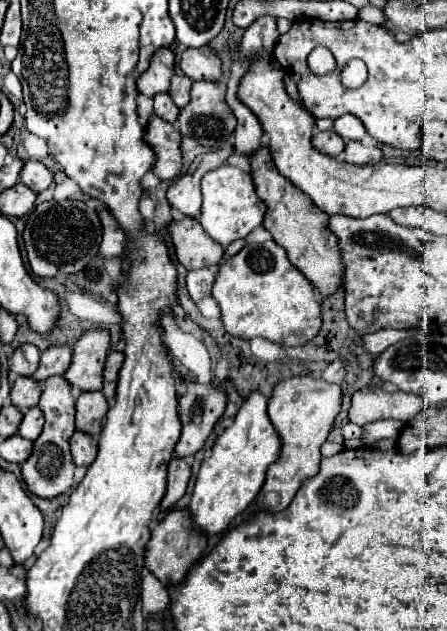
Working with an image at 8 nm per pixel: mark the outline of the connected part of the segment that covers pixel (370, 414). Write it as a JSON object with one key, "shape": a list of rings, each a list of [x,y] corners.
{"shape":[[[364,386],[352,396],[350,420],[358,426],[364,426],[382,418],[412,422],[424,410],[424,406],[426,404],[422,402],[422,398],[418,398],[418,394],[386,392],[382,388]]]}

